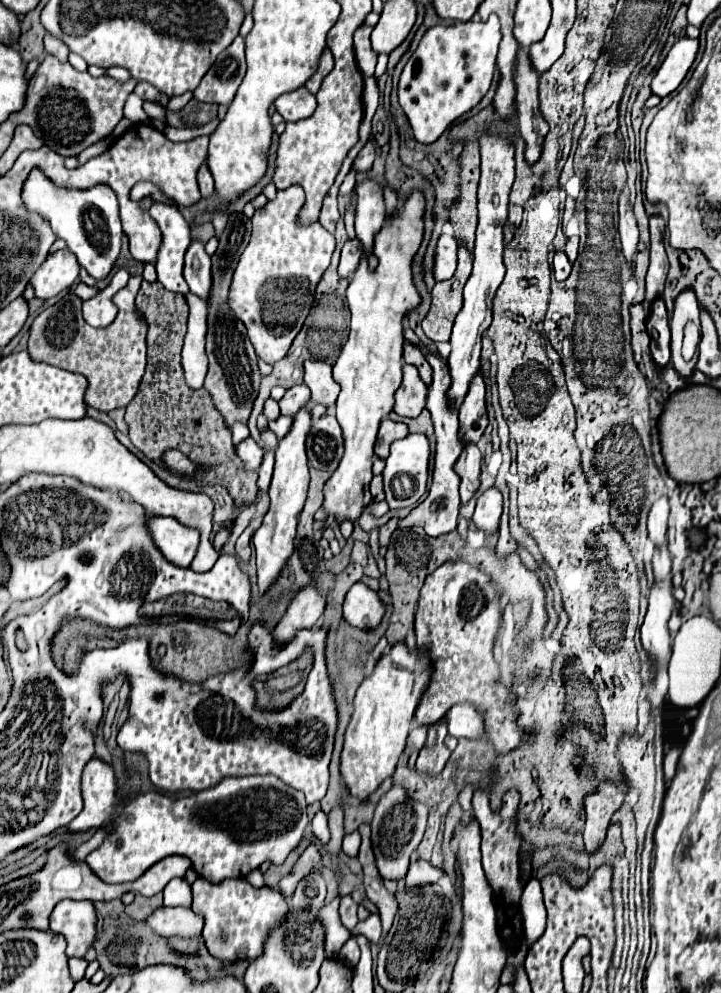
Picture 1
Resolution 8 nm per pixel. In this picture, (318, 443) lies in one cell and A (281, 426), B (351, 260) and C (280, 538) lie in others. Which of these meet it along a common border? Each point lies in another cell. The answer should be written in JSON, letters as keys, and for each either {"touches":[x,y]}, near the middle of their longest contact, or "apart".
{"A":"apart","B":"apart","C":{"touches":[305,445]}}

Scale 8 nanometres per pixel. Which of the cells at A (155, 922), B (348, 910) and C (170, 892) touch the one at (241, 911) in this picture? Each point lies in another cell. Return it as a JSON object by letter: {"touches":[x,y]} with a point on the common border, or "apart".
{"A":{"touches":[202,918]},"B":"apart","C":{"touches":[191,895]}}

